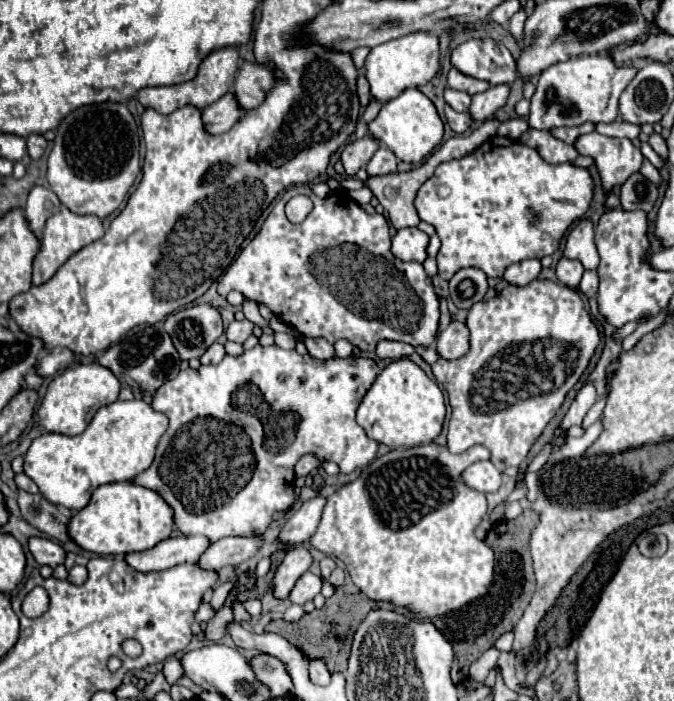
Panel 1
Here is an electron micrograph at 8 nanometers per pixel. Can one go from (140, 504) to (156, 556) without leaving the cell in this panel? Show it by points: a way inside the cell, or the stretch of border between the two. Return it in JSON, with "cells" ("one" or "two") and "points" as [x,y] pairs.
{"cells":"two","points":[[123,557],[127,553],[151,549],[157,543],[171,536]]}

